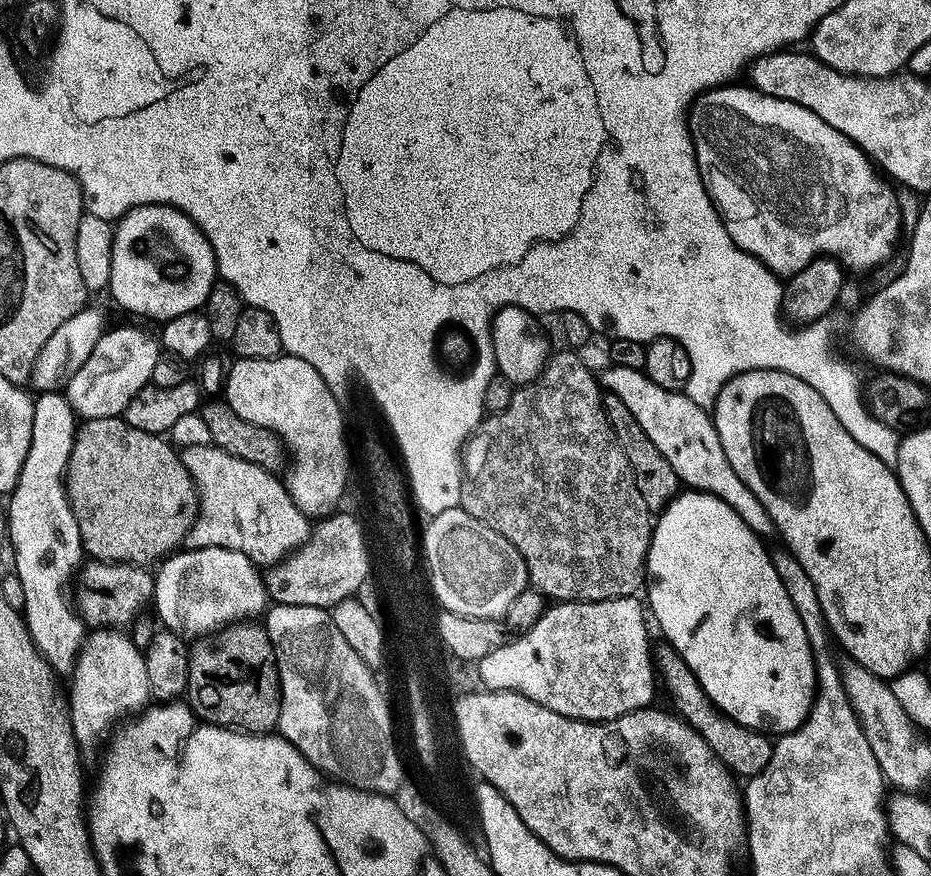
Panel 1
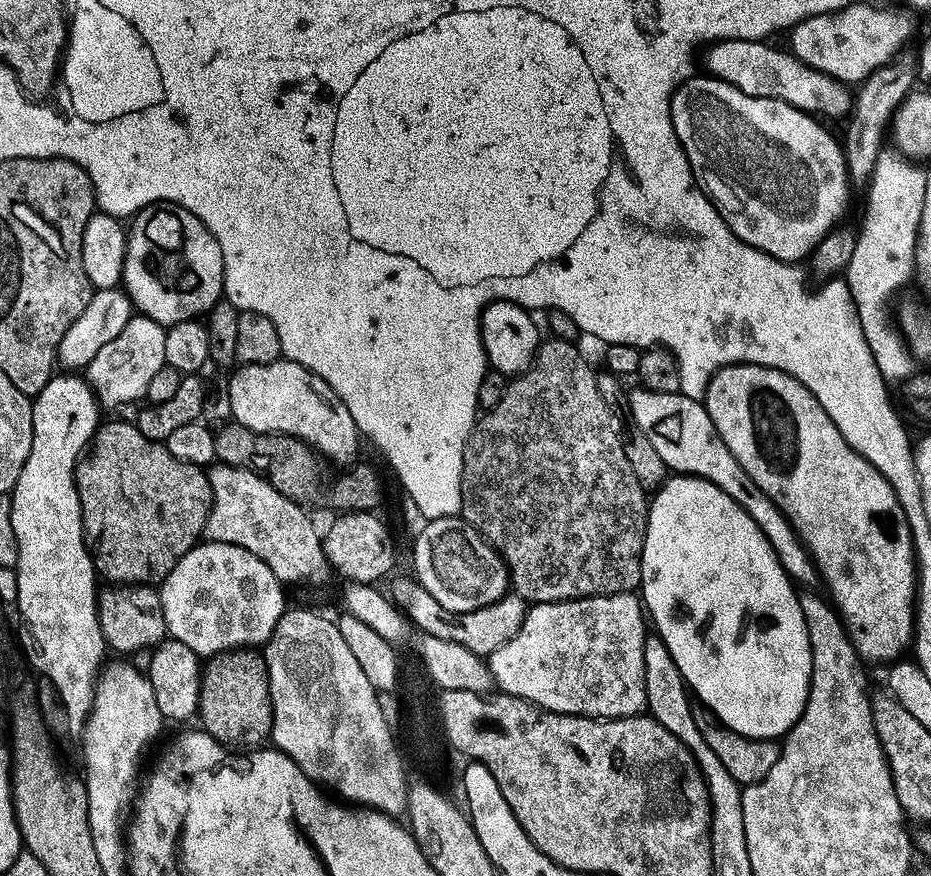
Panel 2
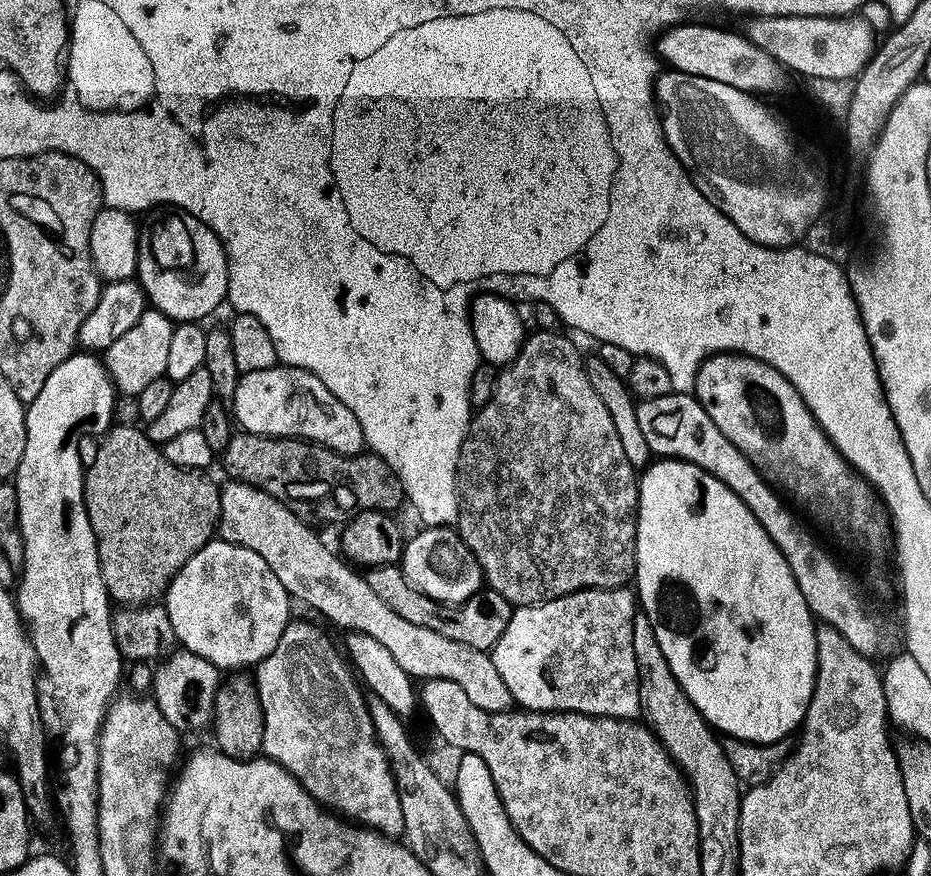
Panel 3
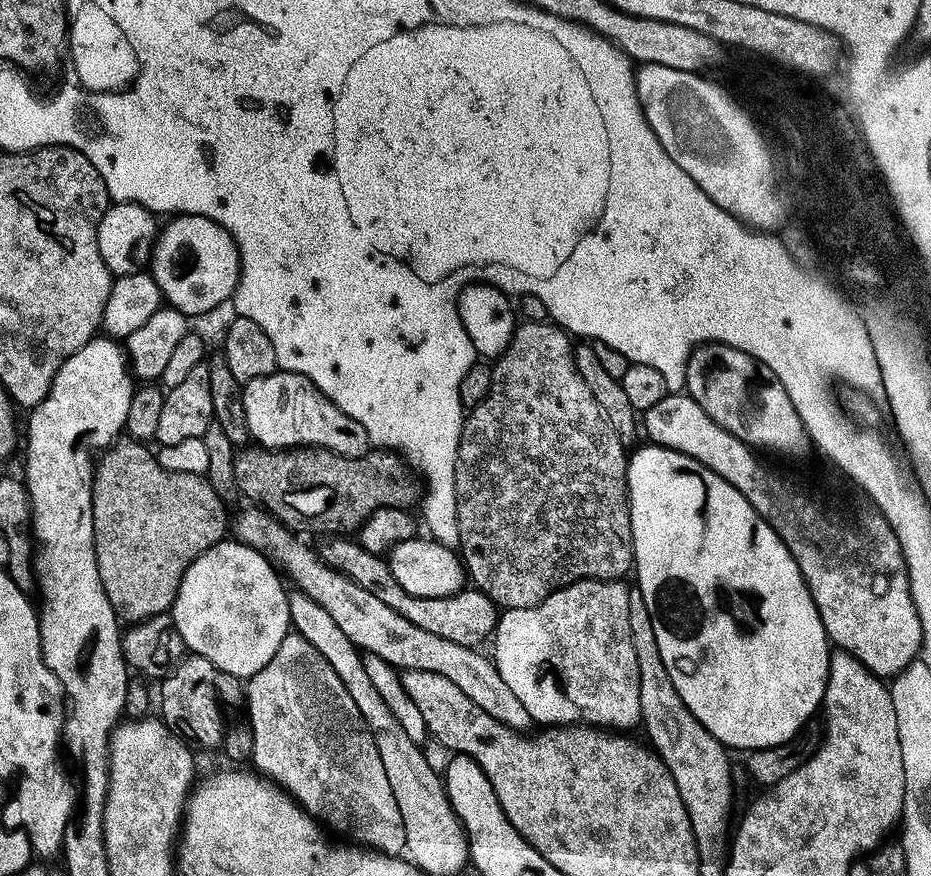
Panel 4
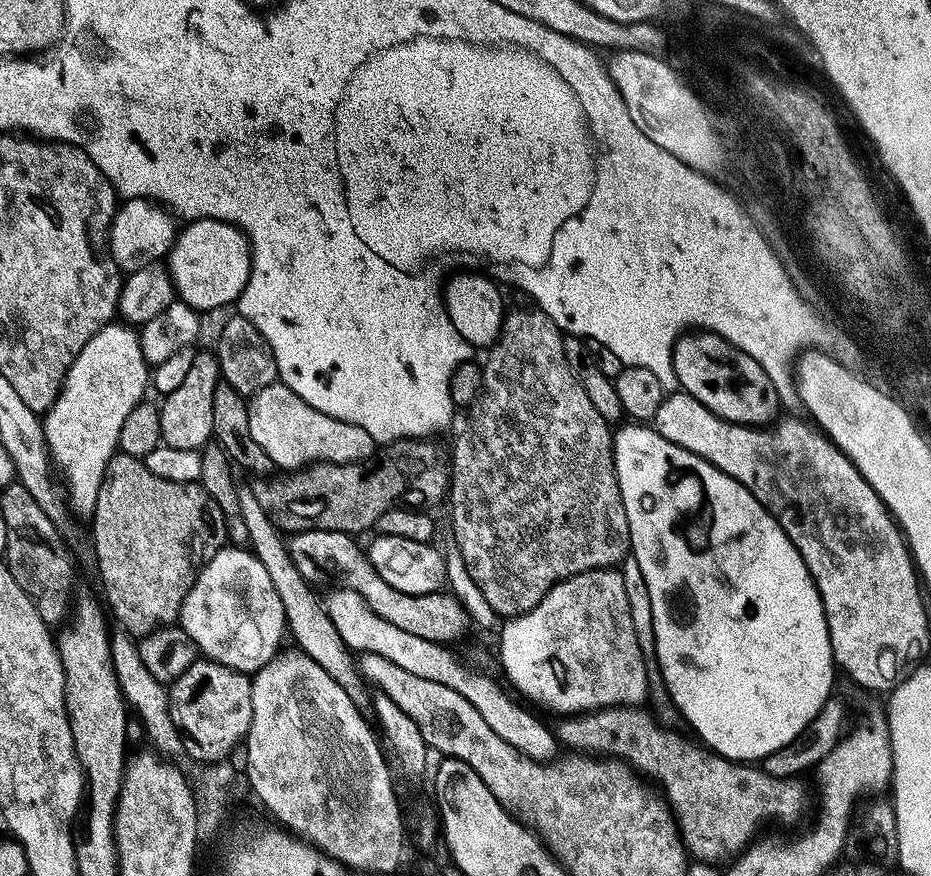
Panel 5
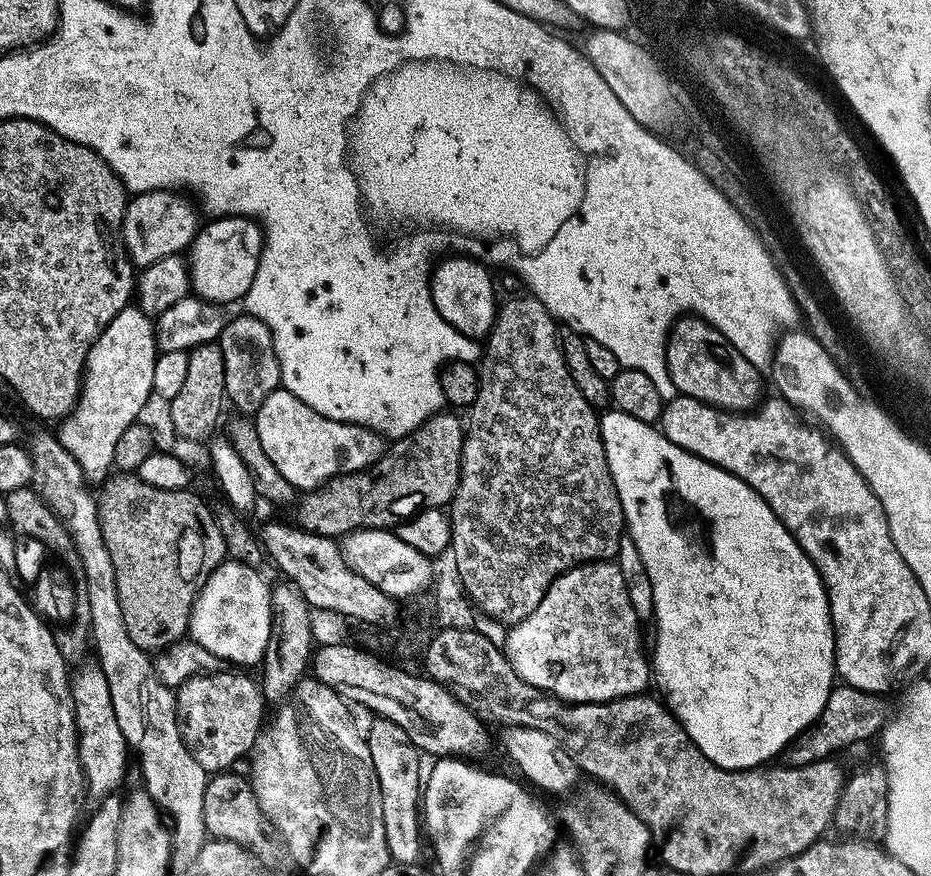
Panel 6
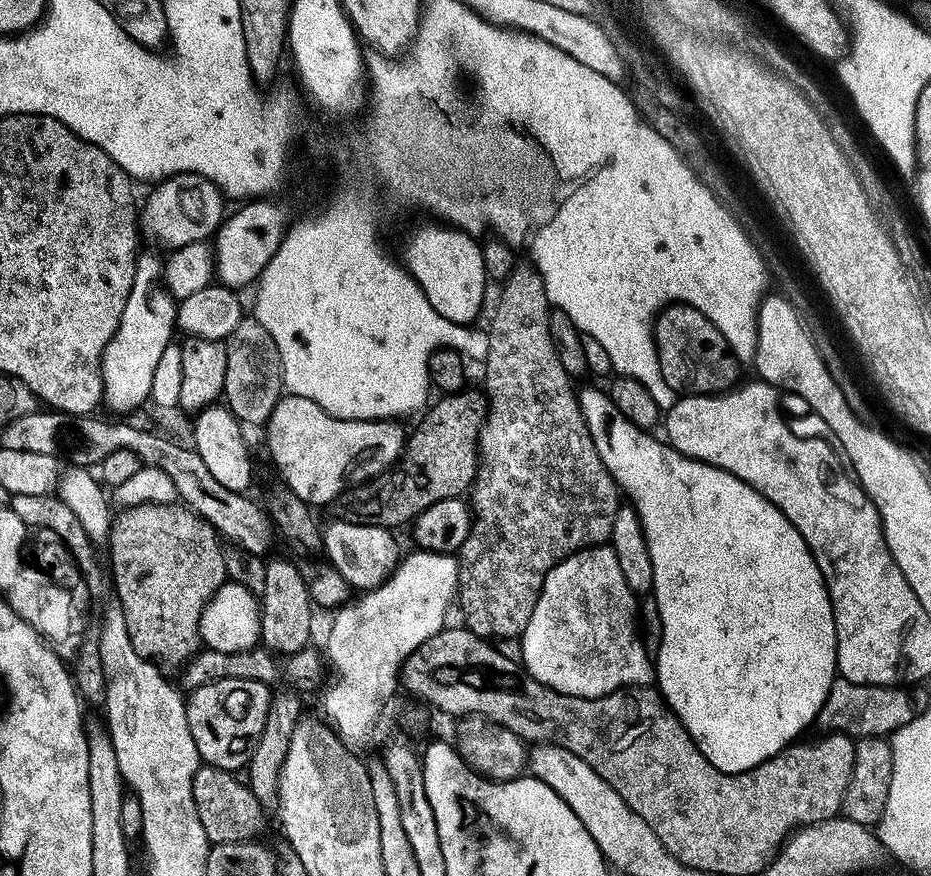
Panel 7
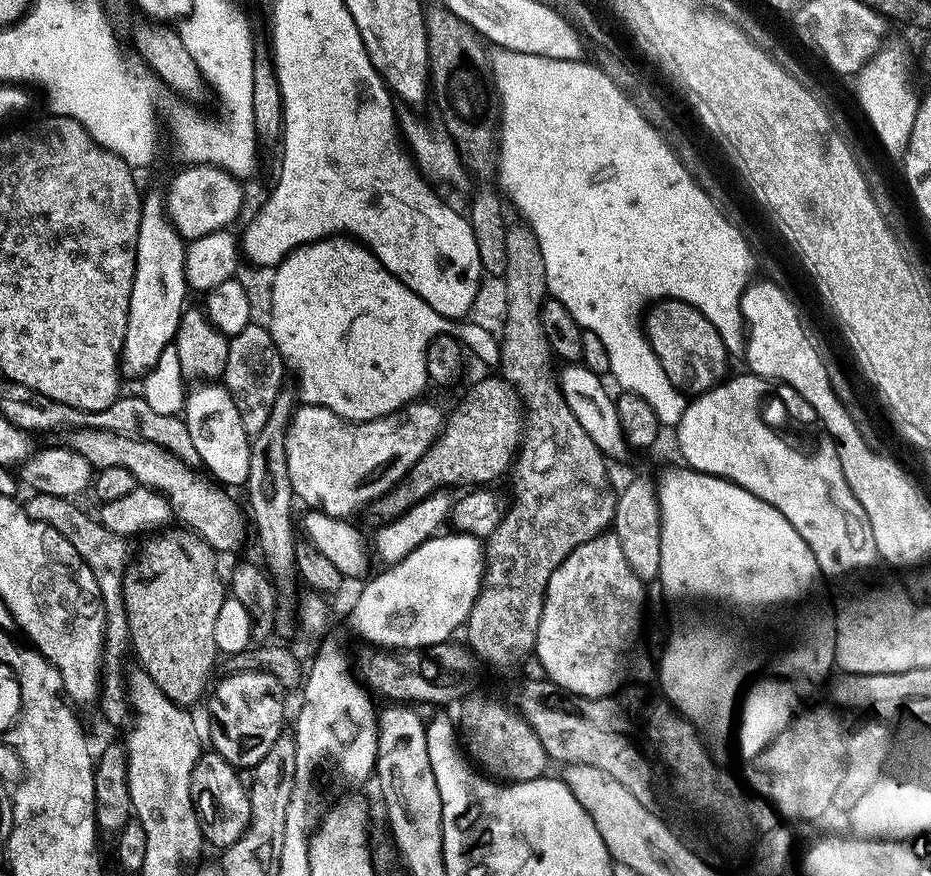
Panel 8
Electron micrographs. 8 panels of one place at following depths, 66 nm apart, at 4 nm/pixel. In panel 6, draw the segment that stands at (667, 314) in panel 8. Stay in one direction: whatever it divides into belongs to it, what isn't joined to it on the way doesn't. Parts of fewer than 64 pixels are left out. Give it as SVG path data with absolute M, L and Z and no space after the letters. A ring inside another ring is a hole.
M685 314L672 321L664 353L672 387L679 395L701 400L713 408L738 412L749 411L765 395L761 369L746 362L746 358L734 350L731 342L700 316Z

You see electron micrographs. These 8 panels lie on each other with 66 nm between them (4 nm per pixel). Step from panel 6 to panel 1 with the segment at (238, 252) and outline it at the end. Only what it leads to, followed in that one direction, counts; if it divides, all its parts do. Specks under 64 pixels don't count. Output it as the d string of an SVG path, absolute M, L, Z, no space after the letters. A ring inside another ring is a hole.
M143 204L137 208L131 208L127 214L121 216L115 221L112 229L112 253L110 254L110 278L108 279L107 291L112 292L112 296L116 299L116 304L120 308L125 308L128 312L133 312L136 316L149 316L152 320L163 322L165 320L173 320L178 318L178 314L186 314L187 312L198 312L203 309L204 303L210 297L211 290L218 283L218 273L216 270L216 259L214 258L214 250L210 246L207 236L186 213L180 212L176 208L170 207L168 204Z

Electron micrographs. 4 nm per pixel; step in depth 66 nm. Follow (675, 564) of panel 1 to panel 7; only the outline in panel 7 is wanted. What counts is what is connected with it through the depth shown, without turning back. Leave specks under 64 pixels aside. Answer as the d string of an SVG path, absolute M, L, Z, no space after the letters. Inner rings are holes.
M580 388L580 409L584 415L586 426L590 430L590 438L594 438L594 446L598 450L598 458L610 470L610 474L620 485L620 491L628 496L640 515L640 521L646 534L646 546L650 550L650 560L654 566L654 582L651 595L658 602L658 614L662 614L662 642L654 653L654 680L658 691L663 696L672 713L682 722L682 726L690 734L690 738L702 750L702 754L718 770L723 772L749 772L764 760L778 755L797 739L796 736L809 723L815 721L820 707L826 702L828 691L833 680L837 679L836 671L836 627L832 603L828 597L828 587L824 575L818 570L812 552L806 546L802 534L789 520L775 508L762 494L758 494L746 482L742 482L734 474L721 468L715 468L701 460L691 460L683 456L678 449L663 439L655 440L653 433L634 426L614 406L611 395L600 388Z

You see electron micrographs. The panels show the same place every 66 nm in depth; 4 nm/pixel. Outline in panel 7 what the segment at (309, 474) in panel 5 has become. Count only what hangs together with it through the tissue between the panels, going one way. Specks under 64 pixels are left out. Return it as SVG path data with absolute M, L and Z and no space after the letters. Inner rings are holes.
M465 390L441 395L439 399L419 417L420 425L407 435L399 460L387 472L351 489L350 516L355 523L396 530L399 524L415 521L434 502L463 497L471 489L476 481L480 431L488 415L487 395L480 390Z

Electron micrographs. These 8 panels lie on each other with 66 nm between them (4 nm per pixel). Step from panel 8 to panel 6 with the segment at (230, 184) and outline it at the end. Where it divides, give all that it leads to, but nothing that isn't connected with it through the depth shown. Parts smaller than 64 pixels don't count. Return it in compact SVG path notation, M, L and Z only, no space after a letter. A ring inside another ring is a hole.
M163 188L157 192L138 192L129 199L124 215L124 248L133 265L149 268L158 258L191 249L192 240L202 227L201 213L198 208L196 213L195 206L187 204L180 196L183 195L179 191Z

